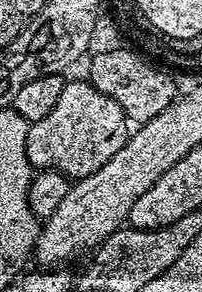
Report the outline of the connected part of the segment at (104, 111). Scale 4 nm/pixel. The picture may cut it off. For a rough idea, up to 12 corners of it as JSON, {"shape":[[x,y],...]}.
{"shape":[[70,79],[29,125],[34,169],[76,182],[119,154],[130,121],[88,79]]}

